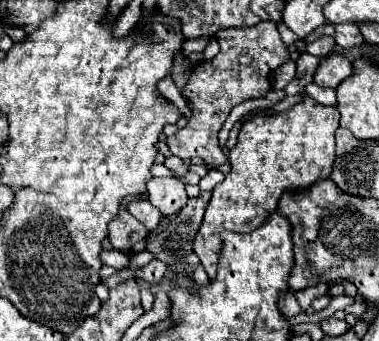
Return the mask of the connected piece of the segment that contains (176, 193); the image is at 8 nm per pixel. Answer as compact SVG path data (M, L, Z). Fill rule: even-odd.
M153 177L147 183L147 193L149 201L161 209L163 215L177 213L185 203L187 203L187 193L185 193L185 183L177 177Z

